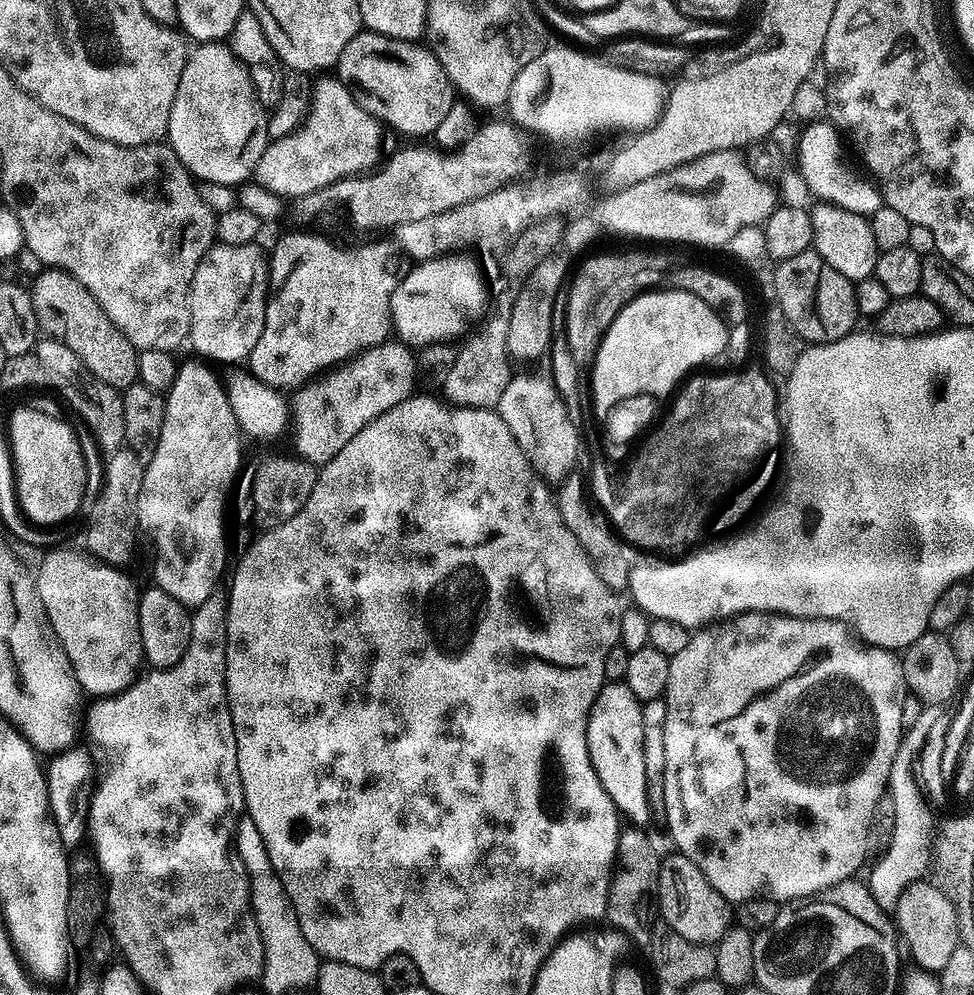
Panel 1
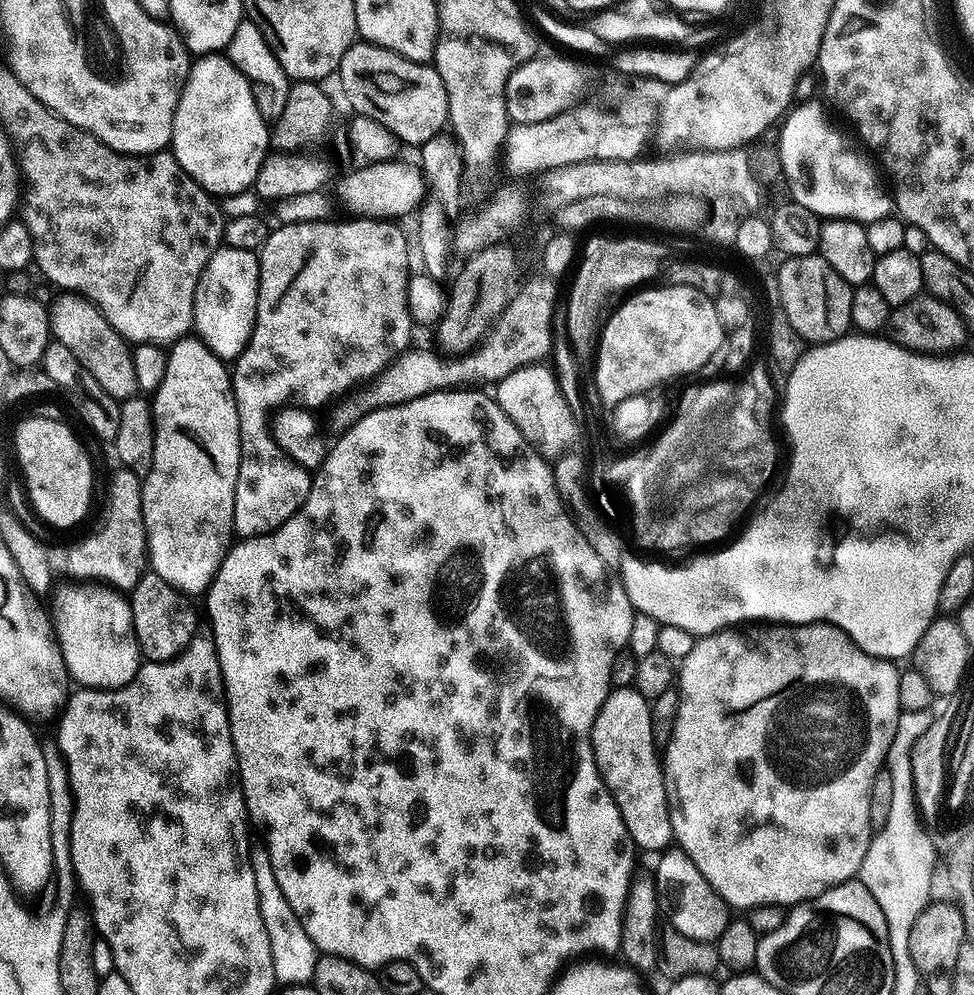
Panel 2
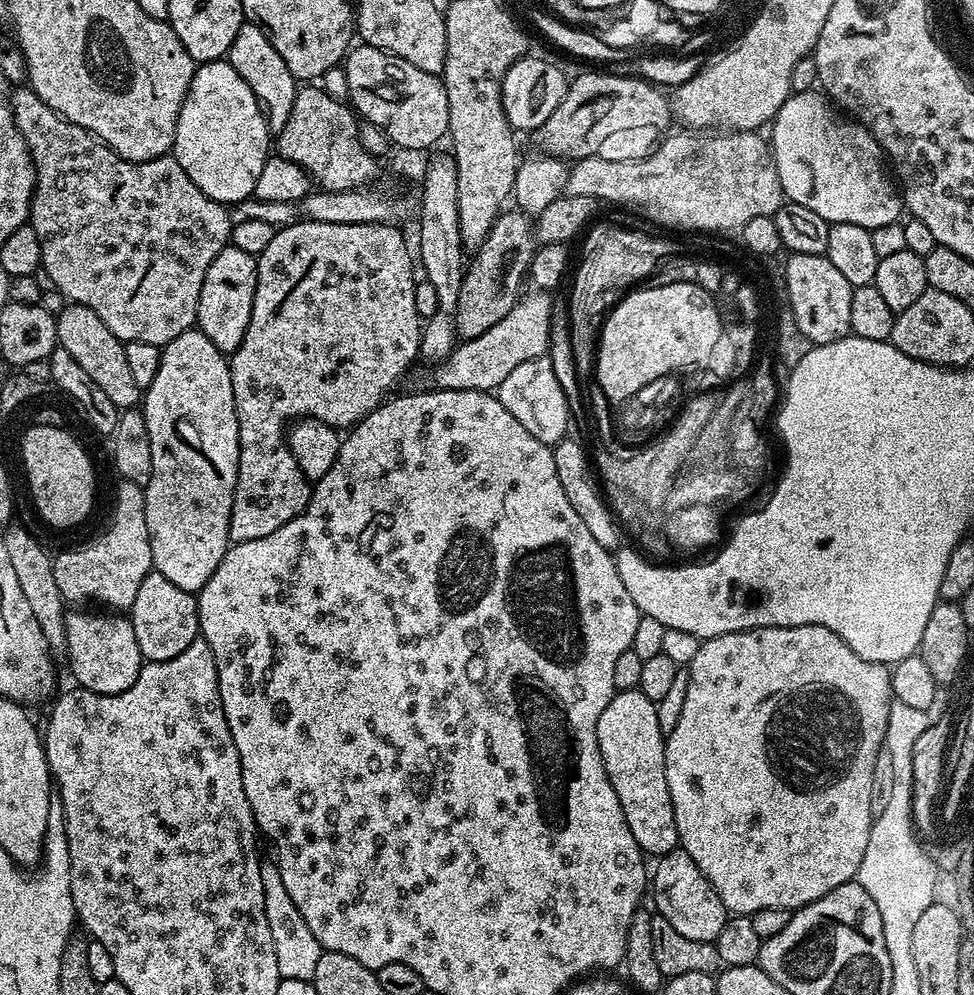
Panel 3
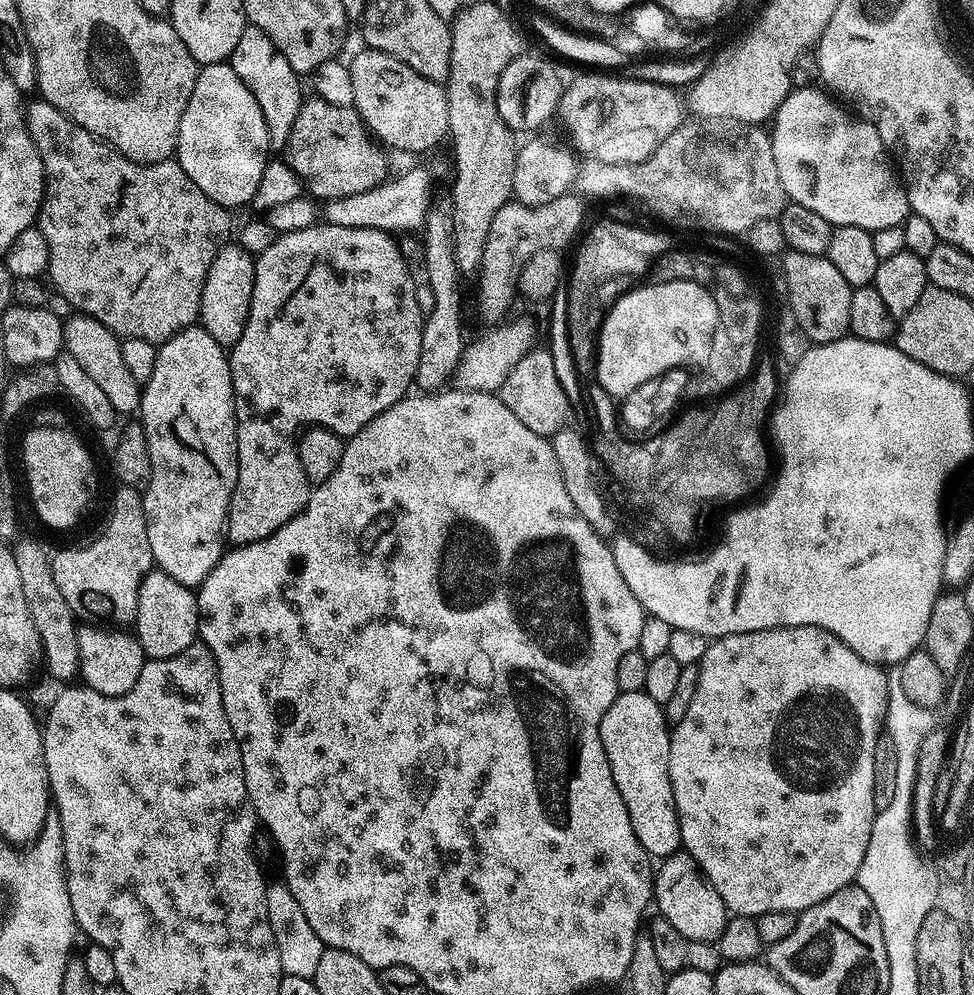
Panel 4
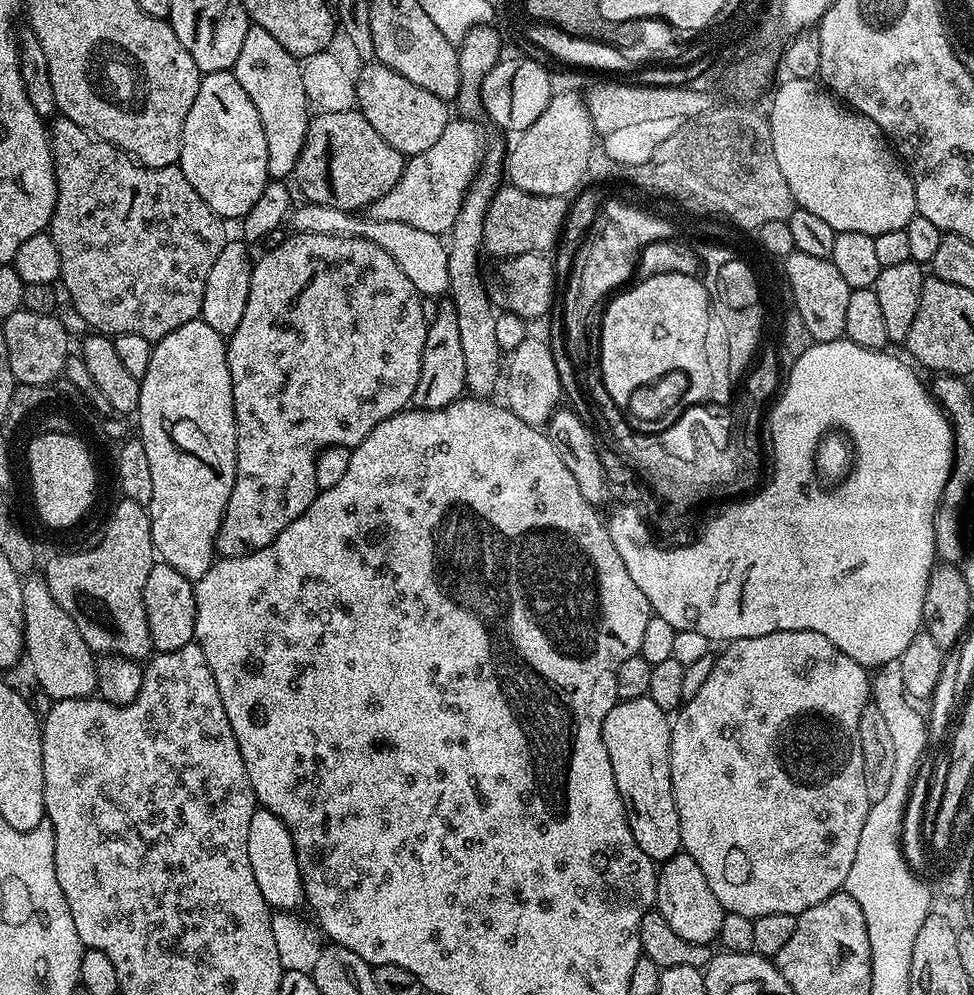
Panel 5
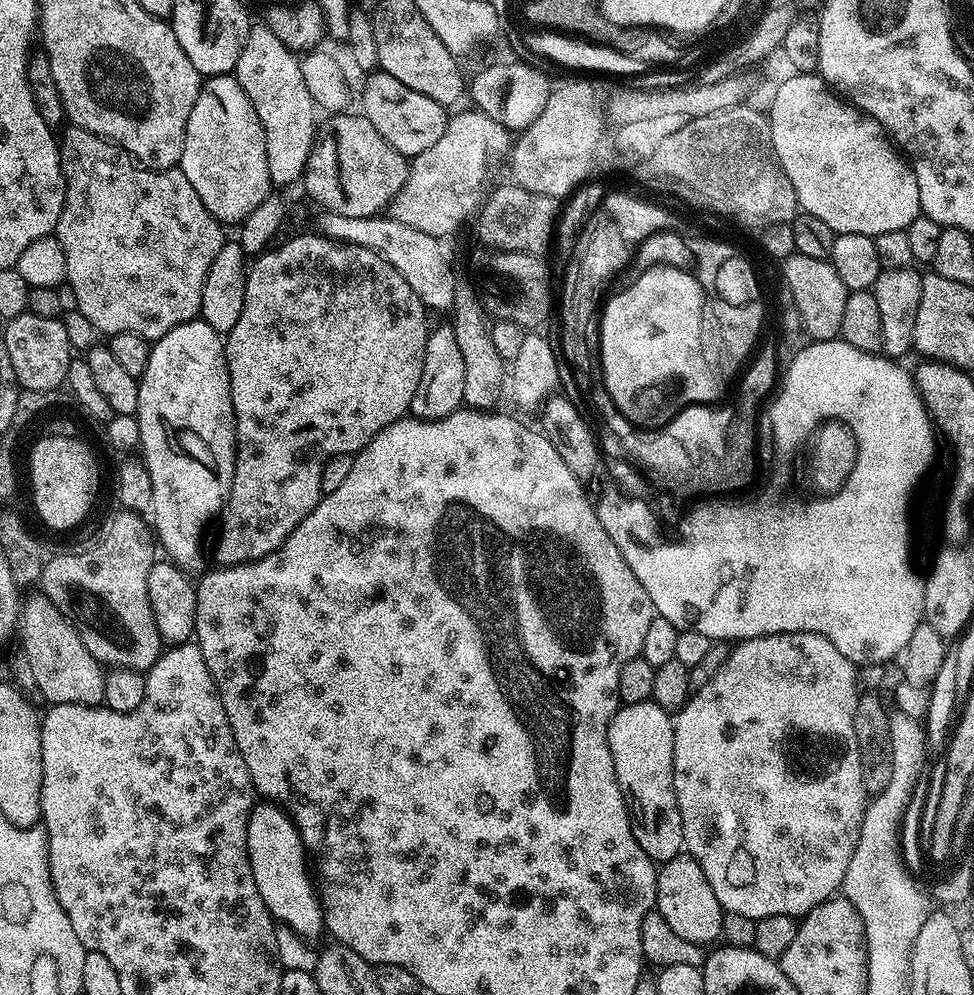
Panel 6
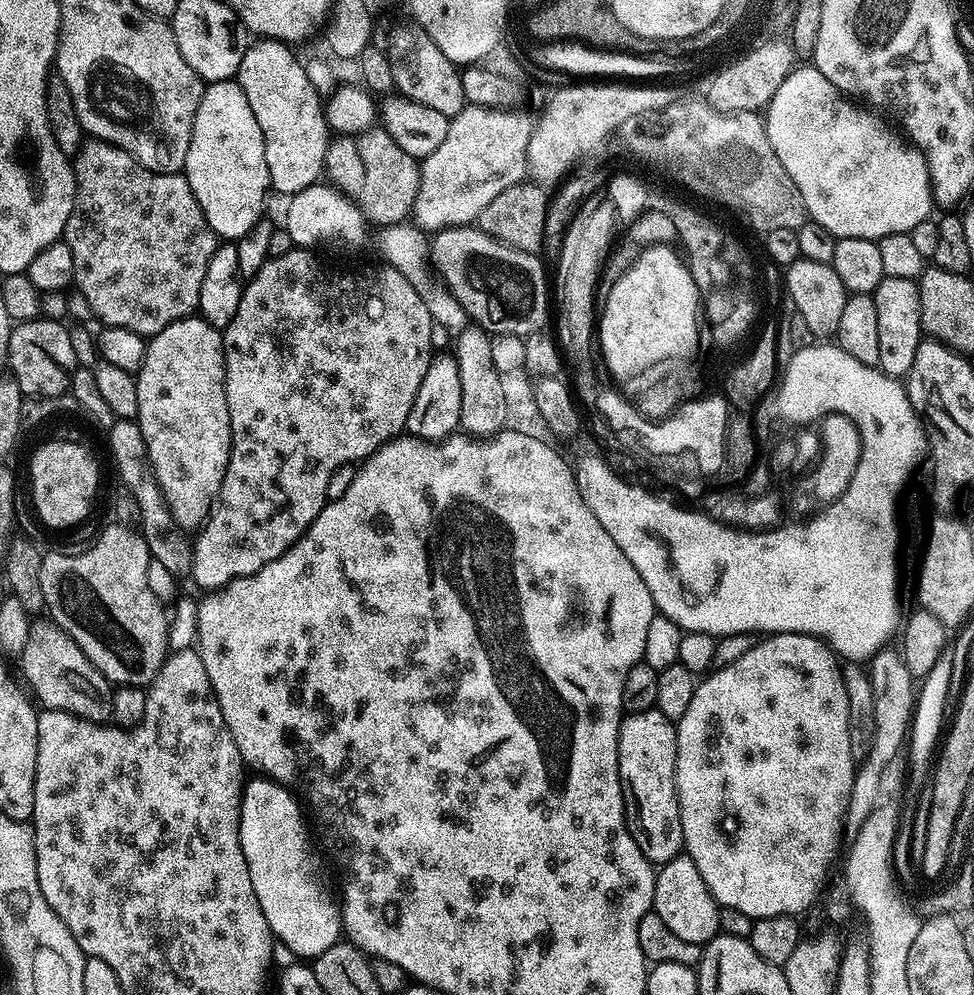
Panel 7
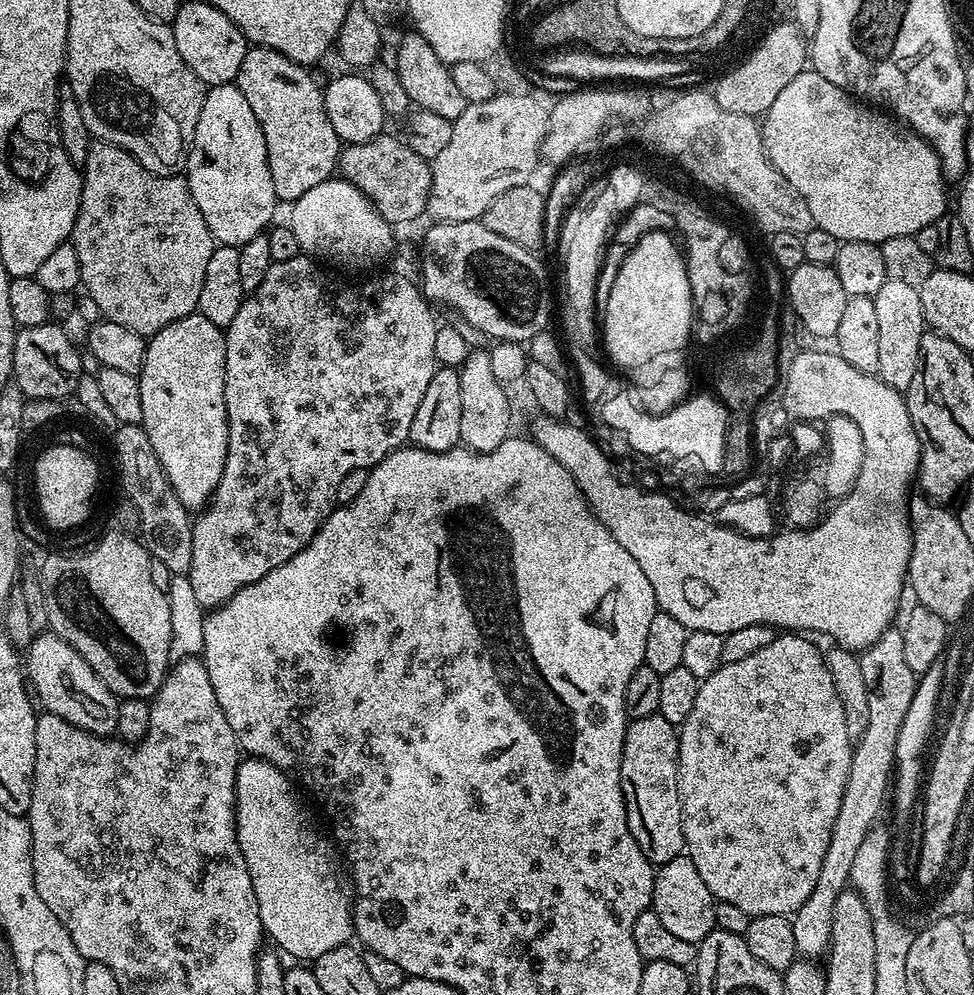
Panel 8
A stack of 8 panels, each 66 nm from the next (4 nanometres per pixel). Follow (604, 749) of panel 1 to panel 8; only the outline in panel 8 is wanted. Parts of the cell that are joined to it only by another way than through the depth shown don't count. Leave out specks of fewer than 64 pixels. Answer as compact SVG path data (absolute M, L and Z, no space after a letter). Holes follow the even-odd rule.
M660 715L647 716L631 721L624 731L624 745L622 746L622 770L620 771L620 785L624 791L624 805L626 818L630 826L630 834L634 834L634 842L646 854L646 858L653 866L670 862L675 856L685 851L684 847L684 819L680 805L680 738L677 725L666 722Z

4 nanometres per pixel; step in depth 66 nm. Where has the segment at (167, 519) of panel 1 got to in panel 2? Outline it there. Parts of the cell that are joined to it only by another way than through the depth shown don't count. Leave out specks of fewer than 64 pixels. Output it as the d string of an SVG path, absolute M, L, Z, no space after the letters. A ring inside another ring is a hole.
M185 338L177 340L175 344L167 349L168 361L166 362L166 378L162 378L162 386L151 397L152 422L156 425L156 437L154 438L154 458L152 459L152 469L148 475L143 477L142 487L142 510L144 511L144 529L148 535L148 559L151 571L156 572L170 586L174 586L180 592L189 597L196 598L196 595L207 593L208 587L212 585L212 580L218 574L222 566L224 556L228 553L230 539L234 529L232 519L234 518L234 490L238 482L238 462L240 461L240 423L238 422L238 410L236 402L230 393L232 390L232 377L230 368L225 361L209 350L204 341L199 338Z

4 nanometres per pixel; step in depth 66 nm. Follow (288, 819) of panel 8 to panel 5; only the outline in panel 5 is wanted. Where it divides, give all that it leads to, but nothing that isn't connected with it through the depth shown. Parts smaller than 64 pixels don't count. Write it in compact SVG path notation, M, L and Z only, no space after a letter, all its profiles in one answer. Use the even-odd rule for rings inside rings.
M257 807L255 814L250 818L248 849L250 850L250 870L254 870L258 890L262 890L262 898L266 898L268 907L273 910L299 909L299 904L305 903L304 883L300 877L296 847L288 827L273 812Z

